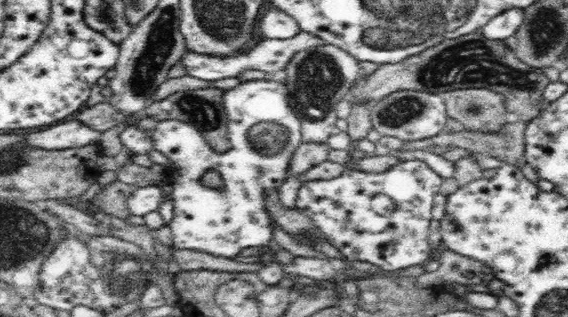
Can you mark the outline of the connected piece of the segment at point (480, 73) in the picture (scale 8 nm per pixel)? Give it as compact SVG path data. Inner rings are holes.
M481 31L456 40L444 40L422 54L417 54L396 64L380 65L370 75L360 76L351 86L352 104L358 102L375 102L398 91L420 91L430 94L442 94L467 88L485 88L504 95L506 110L518 114L522 121L528 123L540 116L548 106L542 102L542 90L550 80L536 69L524 64L513 49L508 48L503 40L490 39Z

